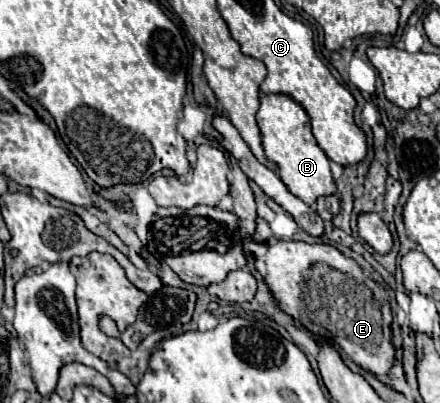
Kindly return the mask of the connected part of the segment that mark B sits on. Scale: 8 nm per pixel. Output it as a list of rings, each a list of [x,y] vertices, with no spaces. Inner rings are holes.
[[[262,94],[256,120],[262,132],[264,152],[272,162],[278,164],[278,176],[294,196],[298,196],[306,204],[314,204],[320,196],[336,194],[330,160],[312,136],[308,114],[304,112],[304,108],[300,108],[300,104],[296,104],[296,100],[292,100],[292,96]]]

